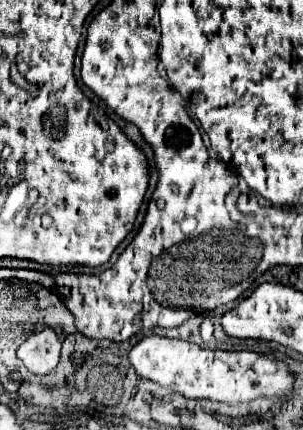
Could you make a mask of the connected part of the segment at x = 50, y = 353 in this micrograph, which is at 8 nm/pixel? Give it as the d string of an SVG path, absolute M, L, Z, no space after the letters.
M43 329L39 333L33 333L27 337L27 341L19 347L17 357L23 361L23 365L35 373L35 375L47 375L53 371L59 363L59 351L61 341L57 339L53 329Z

